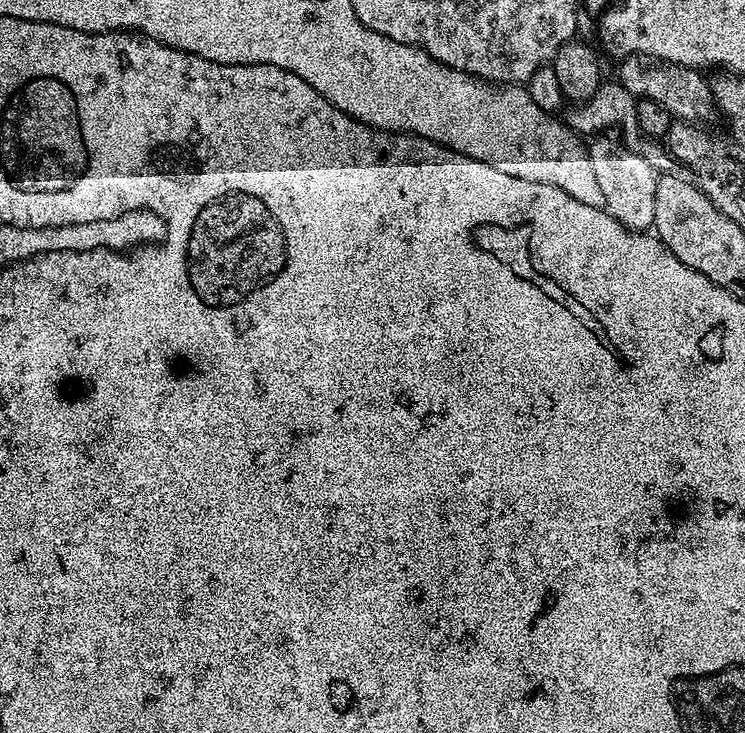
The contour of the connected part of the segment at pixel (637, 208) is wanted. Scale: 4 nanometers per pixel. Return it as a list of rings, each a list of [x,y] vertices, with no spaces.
[[[601,134],[591,137],[587,145],[590,166],[594,166],[594,182],[598,182],[598,190],[602,190],[603,207],[615,220],[622,222],[622,226],[631,228],[634,232],[644,232],[652,228],[654,222],[654,190],[658,173],[646,162],[646,158],[638,158],[624,145],[623,140],[616,134]]]

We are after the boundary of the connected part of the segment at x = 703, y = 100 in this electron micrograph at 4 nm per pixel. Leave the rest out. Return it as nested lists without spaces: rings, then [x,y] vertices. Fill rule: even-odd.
[[[630,56],[619,61],[620,76],[618,82],[626,91],[641,100],[658,102],[677,120],[685,122],[708,122],[717,111],[716,99],[712,96],[711,83],[703,71],[683,68],[677,64],[649,62],[639,56]],[[705,76],[705,80],[704,80]]]

